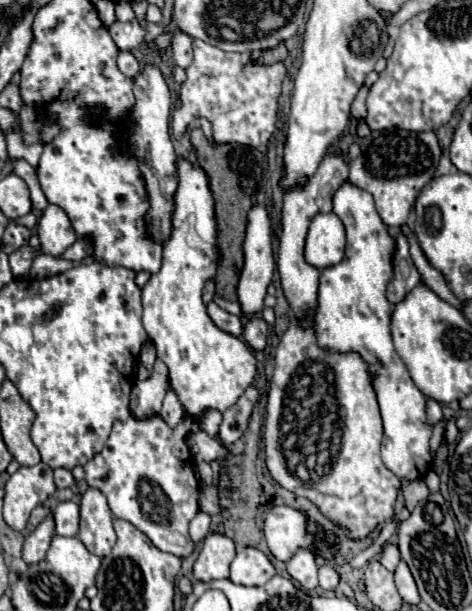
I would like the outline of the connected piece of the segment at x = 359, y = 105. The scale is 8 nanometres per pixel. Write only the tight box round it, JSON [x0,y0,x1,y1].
[350,86,368,120]

